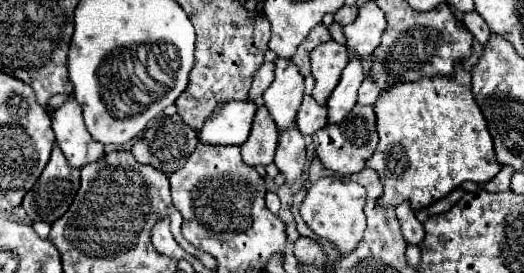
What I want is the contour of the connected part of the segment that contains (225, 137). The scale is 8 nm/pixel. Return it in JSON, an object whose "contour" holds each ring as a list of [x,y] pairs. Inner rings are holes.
{"contour":[[[228,102],[216,108],[198,134],[206,146],[242,146],[248,140],[252,118],[256,112],[254,102]]]}

